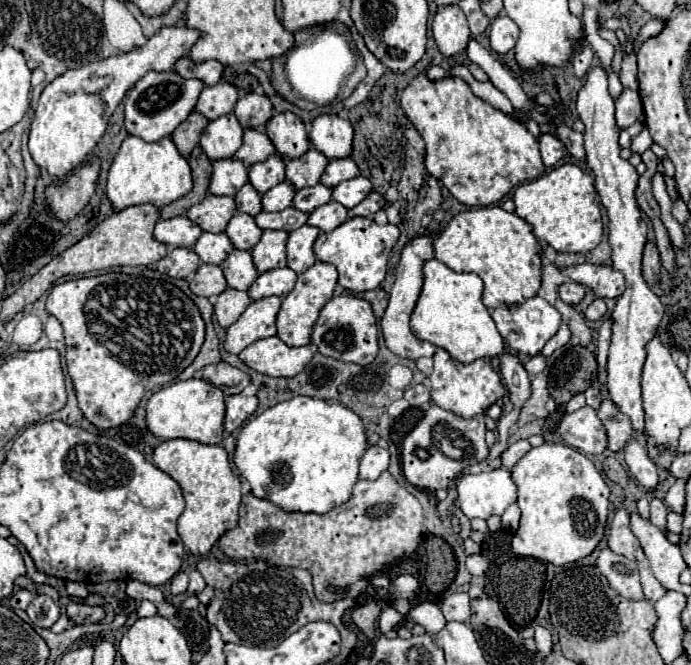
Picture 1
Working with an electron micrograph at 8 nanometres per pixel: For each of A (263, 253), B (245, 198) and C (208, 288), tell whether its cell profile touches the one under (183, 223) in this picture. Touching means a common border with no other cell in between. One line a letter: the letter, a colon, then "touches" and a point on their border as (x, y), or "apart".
A: apart
B: apart
C: apart

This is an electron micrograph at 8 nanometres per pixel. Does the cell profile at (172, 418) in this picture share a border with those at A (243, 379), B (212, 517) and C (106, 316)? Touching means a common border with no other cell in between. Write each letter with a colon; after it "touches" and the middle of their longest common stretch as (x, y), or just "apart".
A: touches (213, 384)
B: touches (192, 439)
C: touches (169, 383)

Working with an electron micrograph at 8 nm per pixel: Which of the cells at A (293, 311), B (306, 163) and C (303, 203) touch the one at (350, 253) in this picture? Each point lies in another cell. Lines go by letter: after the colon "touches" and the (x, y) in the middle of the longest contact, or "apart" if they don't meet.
A: touches (332, 265)
B: apart
C: apart

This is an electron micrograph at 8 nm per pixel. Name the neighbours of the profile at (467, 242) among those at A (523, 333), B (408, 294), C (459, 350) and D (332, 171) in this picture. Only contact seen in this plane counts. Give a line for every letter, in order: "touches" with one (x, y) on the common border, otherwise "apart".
A: touches (513, 304)
B: touches (433, 247)
C: touches (467, 272)
D: apart

